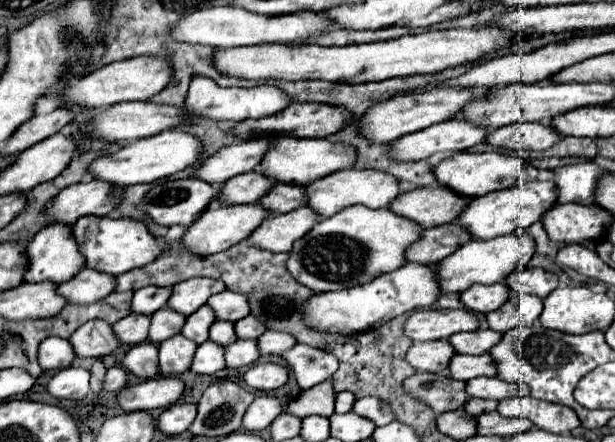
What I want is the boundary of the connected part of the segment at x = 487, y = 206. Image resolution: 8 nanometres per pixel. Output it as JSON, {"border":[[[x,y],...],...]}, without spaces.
{"border":[[[536,179],[518,187],[510,187],[504,191],[494,191],[484,197],[470,199],[466,211],[462,211],[462,215],[458,217],[458,223],[466,227],[474,239],[492,239],[500,235],[510,235],[518,227],[530,227],[532,223],[540,221],[542,215],[550,211],[550,207],[554,207],[556,203],[558,203],[558,191],[554,183]]]}

